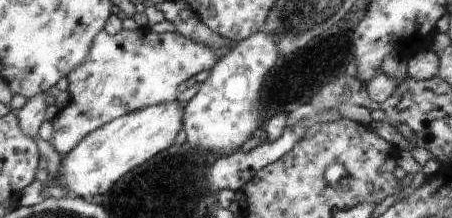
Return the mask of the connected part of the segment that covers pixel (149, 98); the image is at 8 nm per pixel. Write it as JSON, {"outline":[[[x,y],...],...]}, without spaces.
{"outline":[[[122,28],[114,35],[101,31],[84,63],[67,77],[69,103],[51,120],[53,133],[49,143],[60,156],[67,155],[81,139],[122,115],[171,103],[178,97],[177,87],[199,71],[212,69],[217,51],[179,32],[155,33],[148,28]]]}

